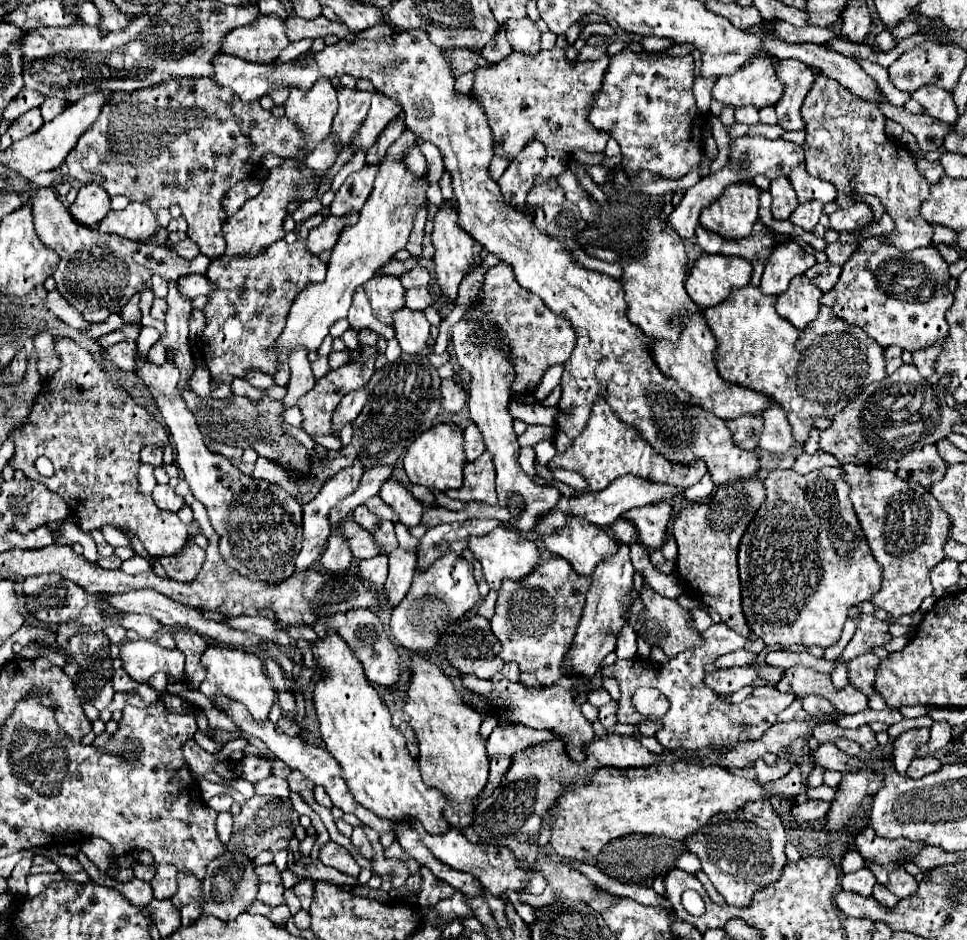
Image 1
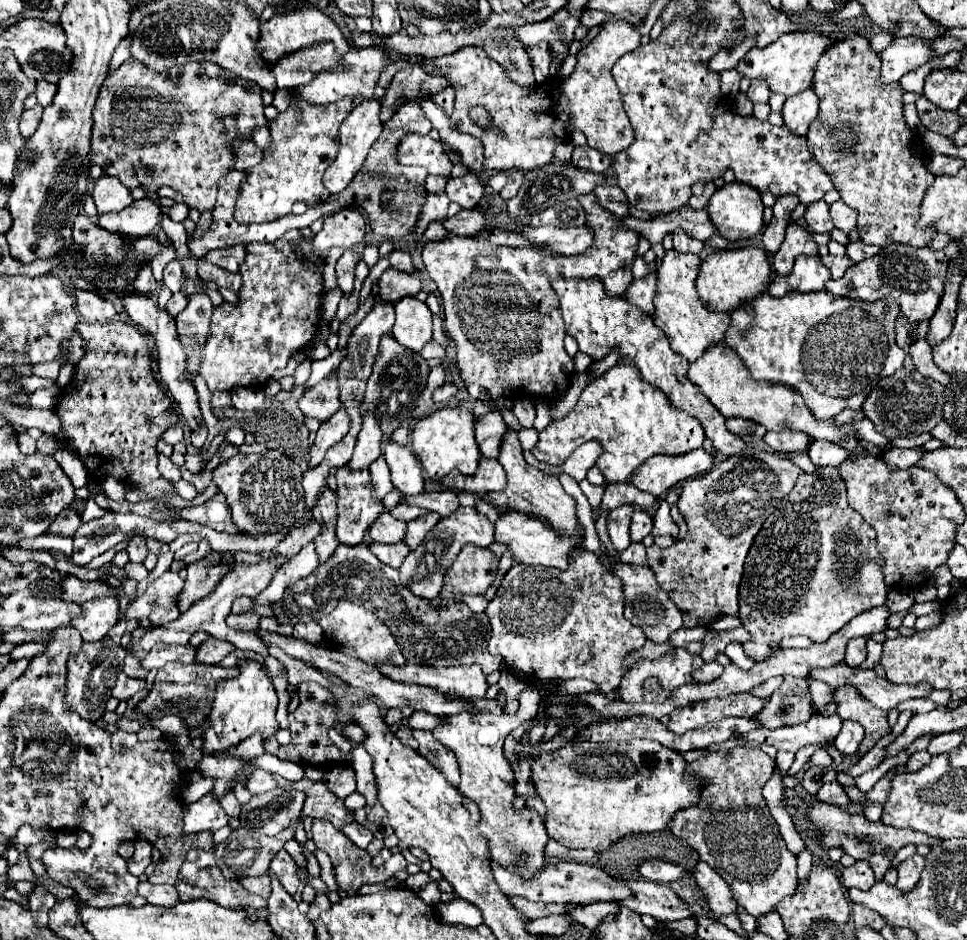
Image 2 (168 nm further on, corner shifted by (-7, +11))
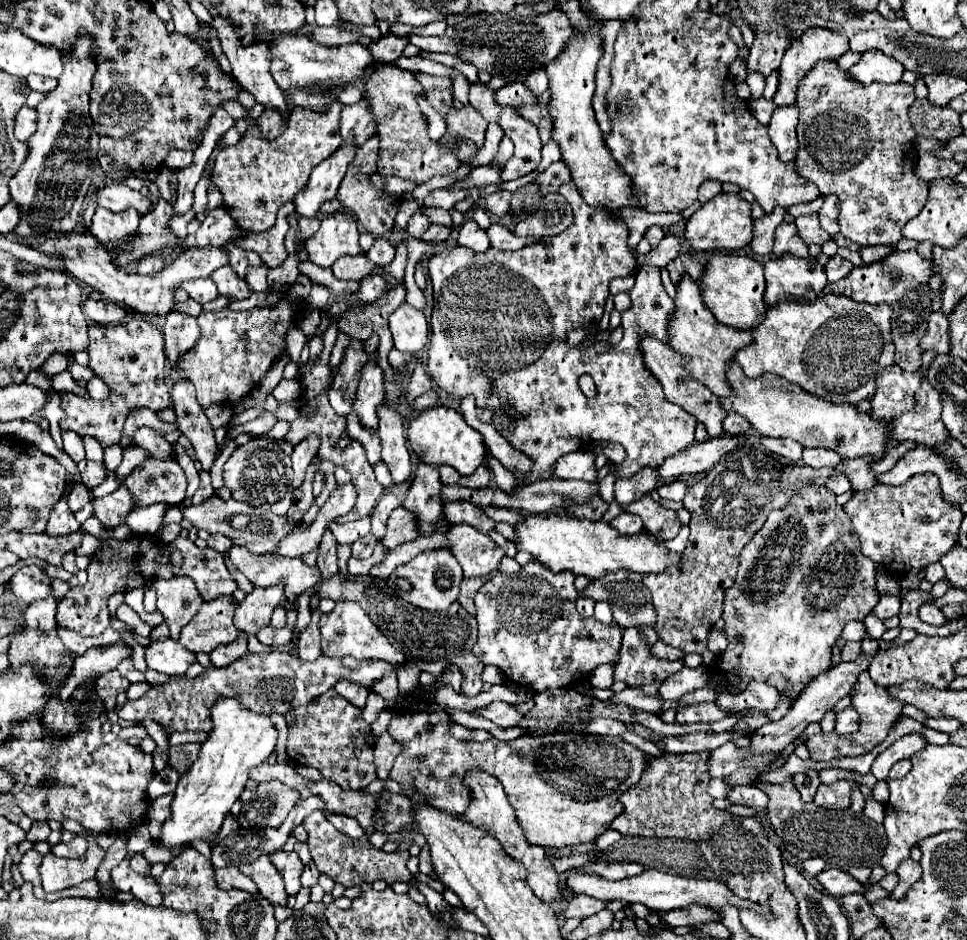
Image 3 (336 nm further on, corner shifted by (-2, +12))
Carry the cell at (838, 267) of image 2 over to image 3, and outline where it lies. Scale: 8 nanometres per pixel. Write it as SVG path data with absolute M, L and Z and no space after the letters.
M840 255L828 259L826 263L826 275L828 275L828 283L836 283L842 277L846 277L850 271L854 269L854 265L848 259L842 259Z

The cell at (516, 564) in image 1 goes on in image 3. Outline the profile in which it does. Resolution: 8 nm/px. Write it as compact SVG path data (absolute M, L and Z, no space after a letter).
M528 515L526 521L516 531L516 547L520 551L532 553L540 563L544 563L554 573L572 571L574 575L586 575L590 579L598 579L606 571L630 569L642 575L660 573L670 565L680 563L682 555L666 549L664 543L654 541L644 531L636 535L620 535L614 527L604 521L580 521L572 517L556 517L556 515Z

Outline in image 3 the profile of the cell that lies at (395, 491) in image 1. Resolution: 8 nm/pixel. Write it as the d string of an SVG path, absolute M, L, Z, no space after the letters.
M382 403L376 407L378 413L378 433L382 439L382 459L390 467L394 483L404 483L412 475L410 453L406 449L404 425L396 407L388 407Z

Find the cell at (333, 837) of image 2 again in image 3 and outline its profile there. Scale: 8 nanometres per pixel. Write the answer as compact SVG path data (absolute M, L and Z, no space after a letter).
M314 811L302 821L302 827L308 833L308 847L312 853L312 861L316 863L320 873L326 873L332 881L342 883L344 887L356 887L360 883L374 883L378 879L386 883L396 881L410 881L412 873L406 869L408 851L392 851L390 855L382 849L376 849L372 843L358 843L354 839L348 839L348 835L340 835L332 823L328 823L324 811Z

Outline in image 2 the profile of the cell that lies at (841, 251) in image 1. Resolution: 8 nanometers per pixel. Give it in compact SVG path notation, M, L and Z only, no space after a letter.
M861 240L847 244L847 256L849 256L853 262L861 262L861 260L865 260L865 258L871 258L871 256L879 254L879 250L881 250L881 248L869 246L869 244L861 242Z

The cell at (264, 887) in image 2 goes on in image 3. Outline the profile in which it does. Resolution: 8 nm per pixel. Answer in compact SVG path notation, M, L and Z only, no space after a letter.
M238 867L214 869L214 879L216 879L216 885L220 889L224 889L224 891L228 891L228 889L240 889L240 891L248 891L248 893L258 893L258 889L252 883L252 879L248 879L246 875L242 875L238 871Z

